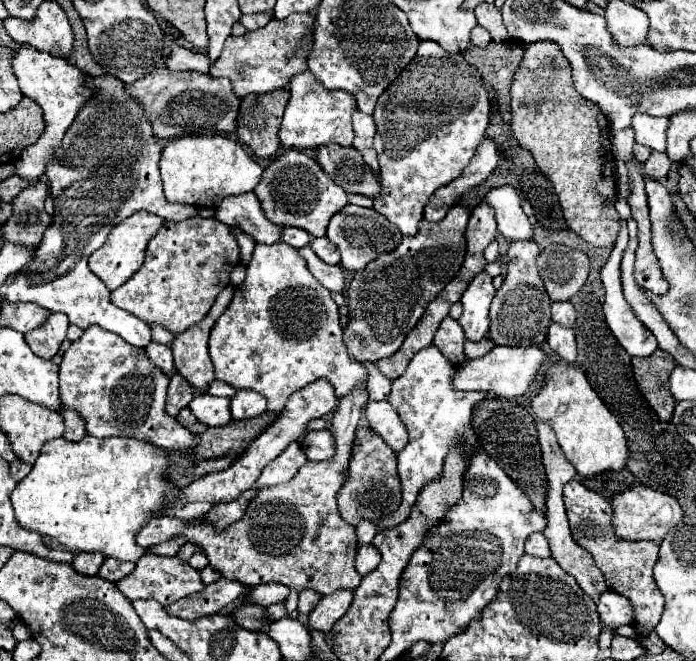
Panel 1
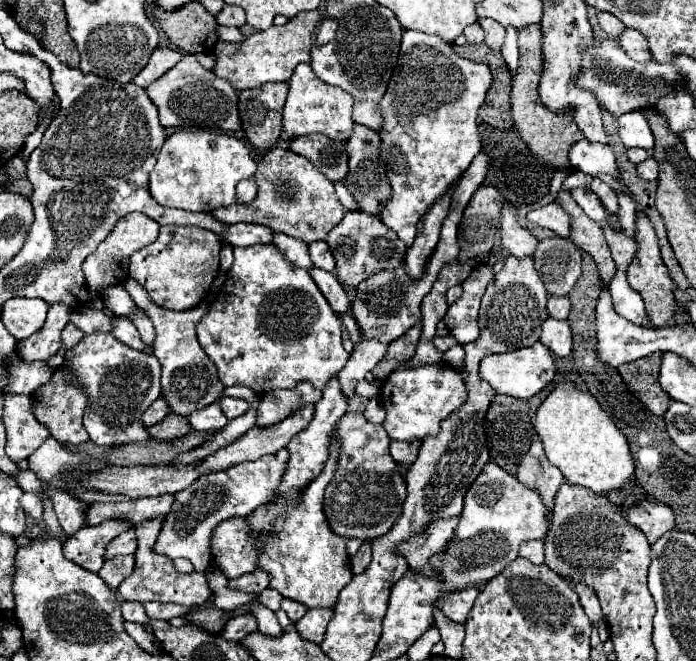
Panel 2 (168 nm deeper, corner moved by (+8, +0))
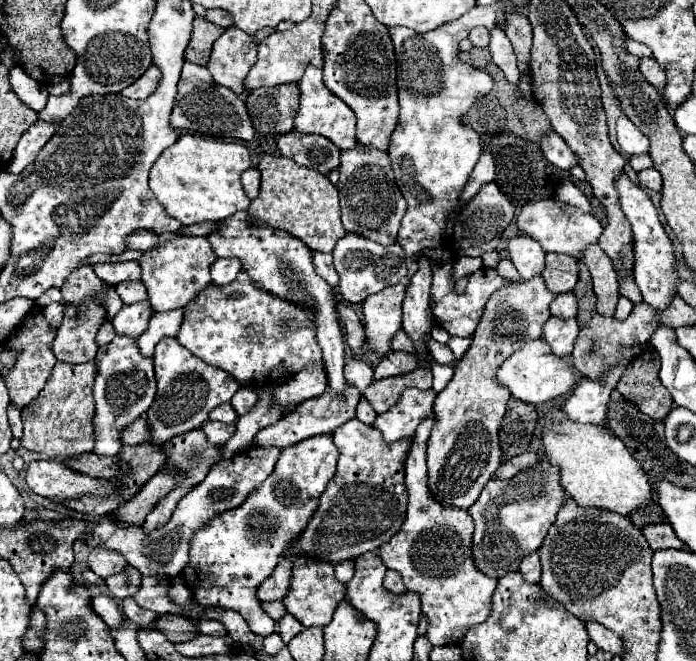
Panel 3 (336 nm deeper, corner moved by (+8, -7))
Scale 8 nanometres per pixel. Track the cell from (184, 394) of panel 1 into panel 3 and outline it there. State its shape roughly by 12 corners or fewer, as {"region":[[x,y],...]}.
{"region":[[143,418],[135,420],[119,436],[121,444],[141,444],[149,436]]}

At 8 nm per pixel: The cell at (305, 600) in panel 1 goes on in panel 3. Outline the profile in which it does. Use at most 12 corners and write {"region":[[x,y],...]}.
{"region":[[287,614],[279,620],[279,634],[285,644],[303,630],[295,616]]}

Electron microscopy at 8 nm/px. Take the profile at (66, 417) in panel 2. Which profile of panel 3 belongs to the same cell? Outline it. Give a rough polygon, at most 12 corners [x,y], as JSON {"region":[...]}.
{"region":[[57,362],[19,444],[93,452],[95,362]]}

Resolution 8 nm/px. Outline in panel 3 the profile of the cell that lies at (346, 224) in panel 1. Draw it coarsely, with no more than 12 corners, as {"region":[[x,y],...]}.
{"region":[[345,234],[333,250],[349,304],[403,282],[405,252]]}

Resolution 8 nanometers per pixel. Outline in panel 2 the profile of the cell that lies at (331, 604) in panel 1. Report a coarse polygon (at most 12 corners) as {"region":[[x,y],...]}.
{"region":[[329,607],[307,609],[295,623],[303,639],[321,643],[333,617]]}

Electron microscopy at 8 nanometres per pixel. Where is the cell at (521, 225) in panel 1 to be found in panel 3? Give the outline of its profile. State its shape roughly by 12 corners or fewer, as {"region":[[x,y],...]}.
{"region":[[529,236],[509,240],[509,258],[523,280],[545,268],[545,250]]}

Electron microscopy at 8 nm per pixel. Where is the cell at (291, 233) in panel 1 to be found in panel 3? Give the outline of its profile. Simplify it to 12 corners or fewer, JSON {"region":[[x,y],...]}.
{"region":[[219,258],[211,266],[211,280],[225,286],[239,274],[239,260]]}

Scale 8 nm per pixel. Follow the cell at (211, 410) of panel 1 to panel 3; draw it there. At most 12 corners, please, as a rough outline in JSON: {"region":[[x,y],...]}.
{"region":[[207,422],[203,432],[221,446],[235,434],[237,422]]}

